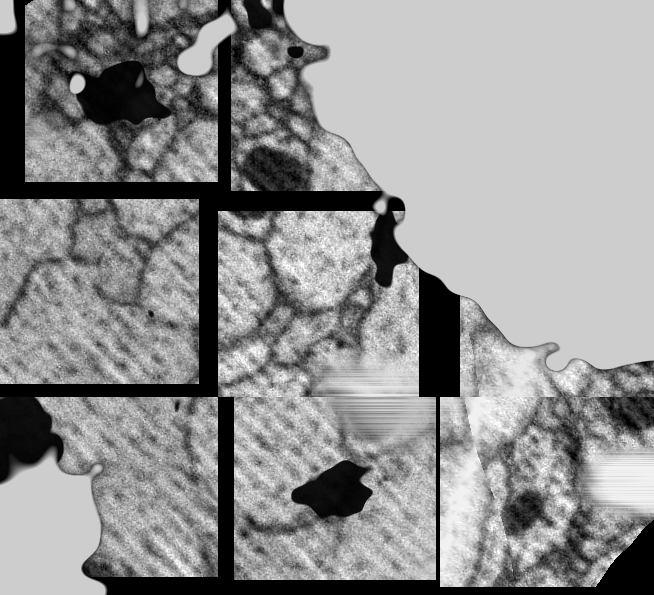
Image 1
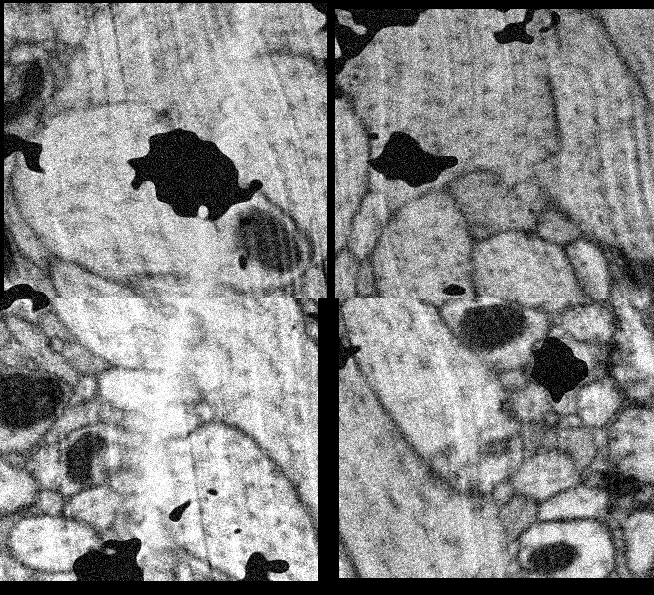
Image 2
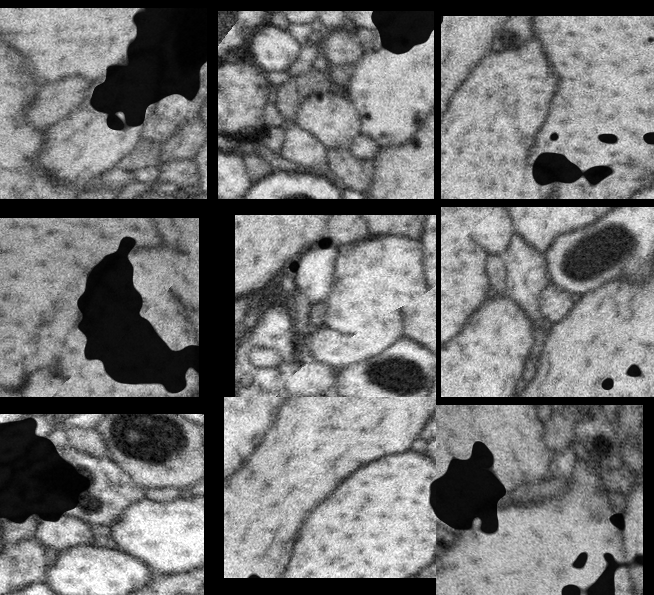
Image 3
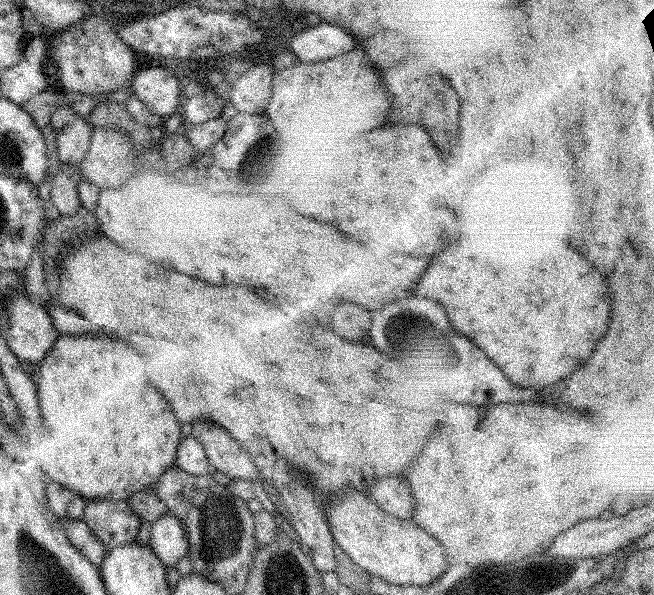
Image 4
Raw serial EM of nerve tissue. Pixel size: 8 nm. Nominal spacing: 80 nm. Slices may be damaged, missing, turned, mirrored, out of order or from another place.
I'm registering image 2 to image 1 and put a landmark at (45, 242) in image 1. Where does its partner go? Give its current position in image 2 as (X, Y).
(560, 164)

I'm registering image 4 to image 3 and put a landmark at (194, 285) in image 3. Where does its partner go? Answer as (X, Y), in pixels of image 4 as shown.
(609, 357)

